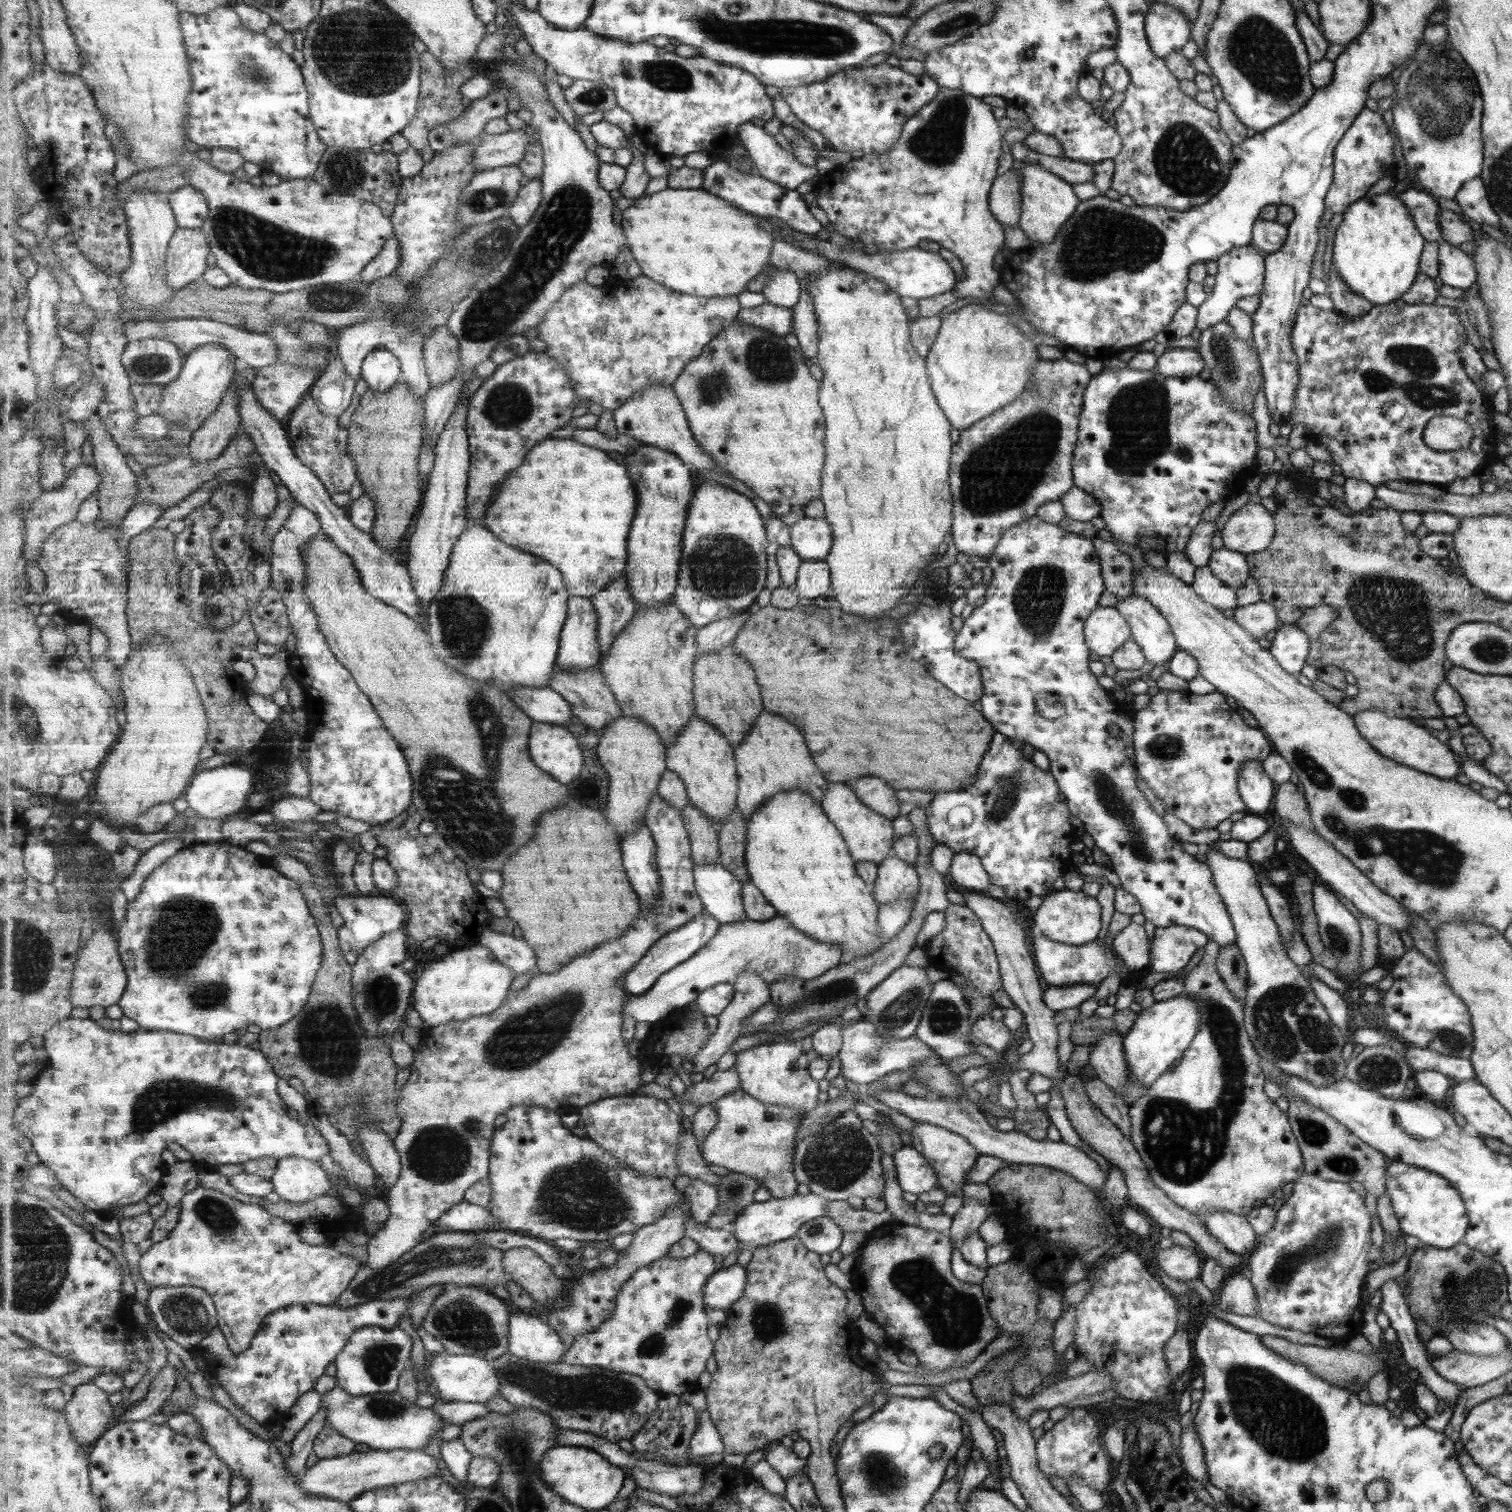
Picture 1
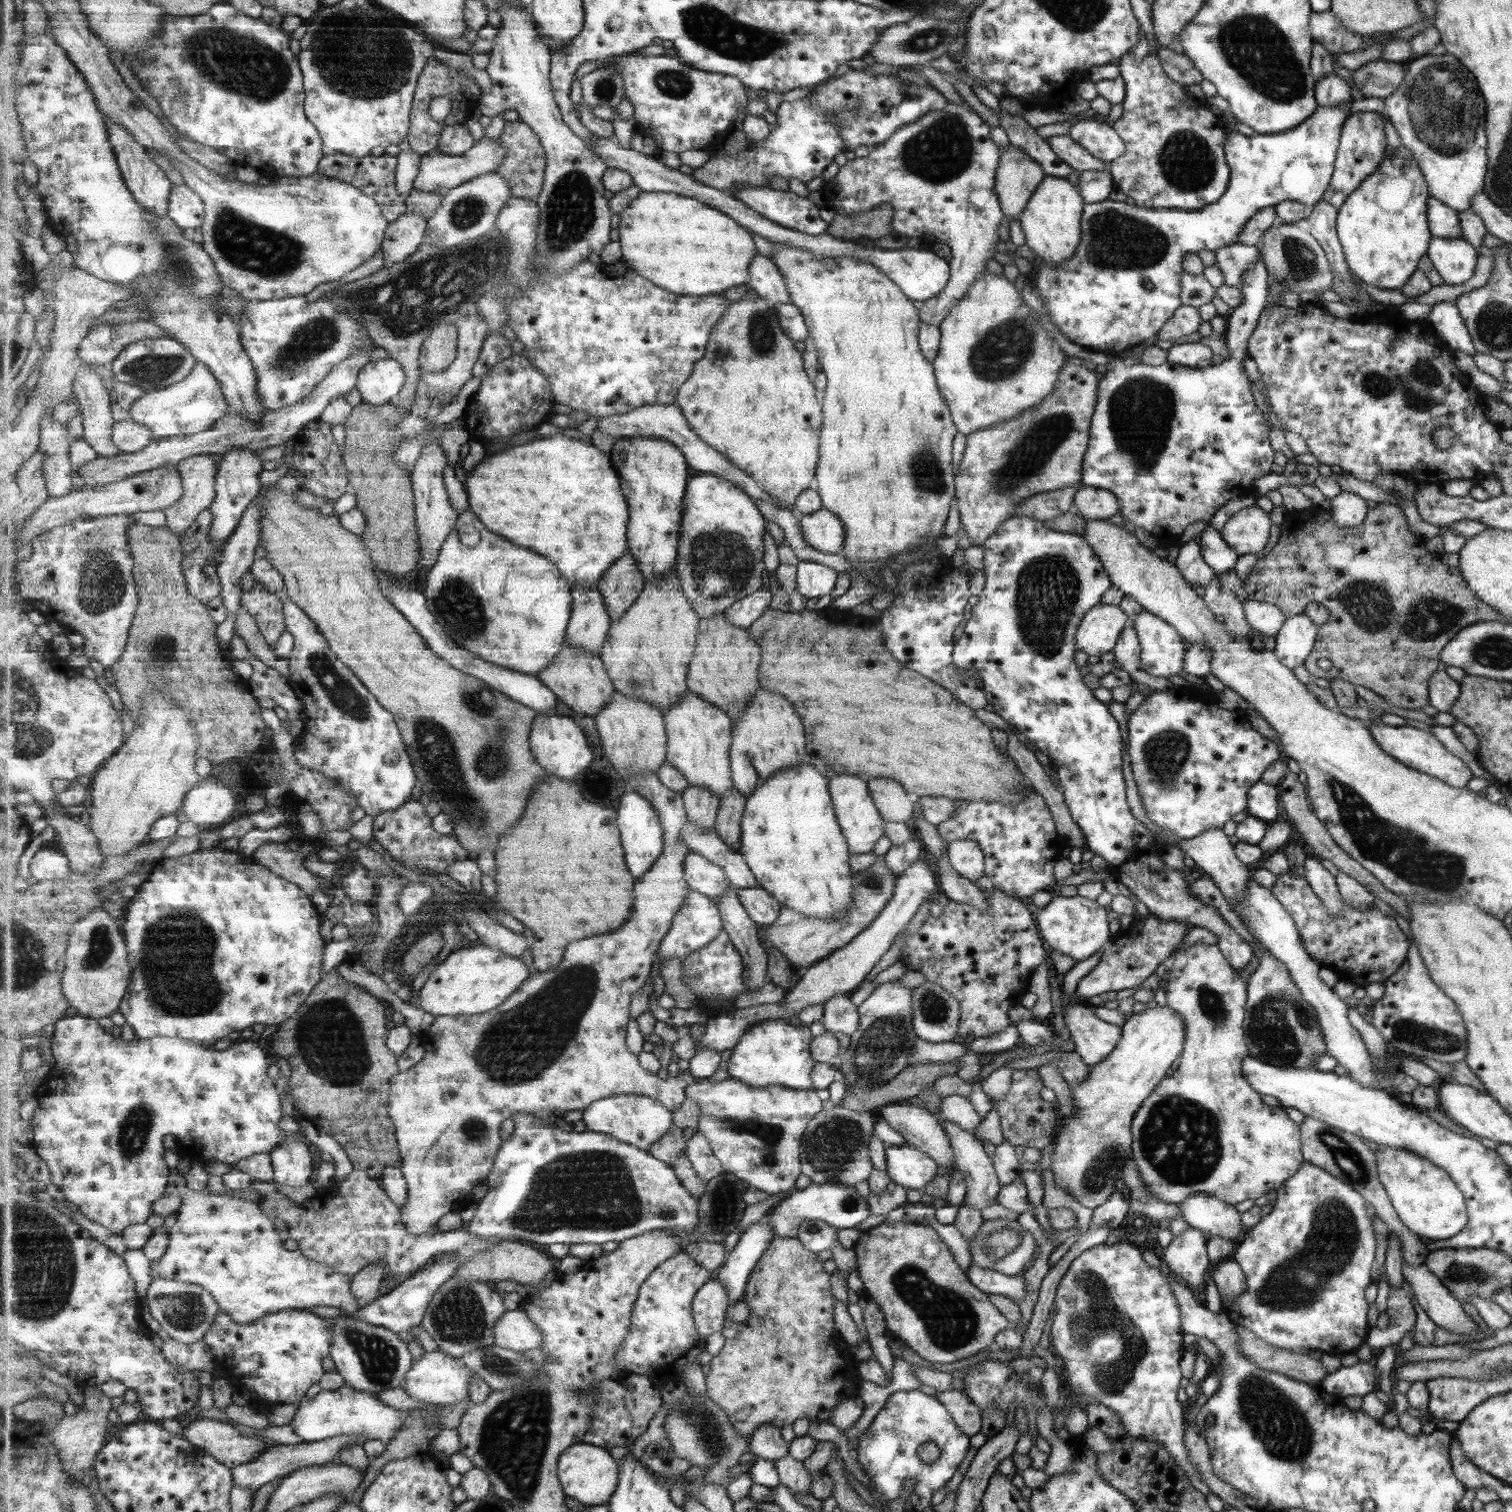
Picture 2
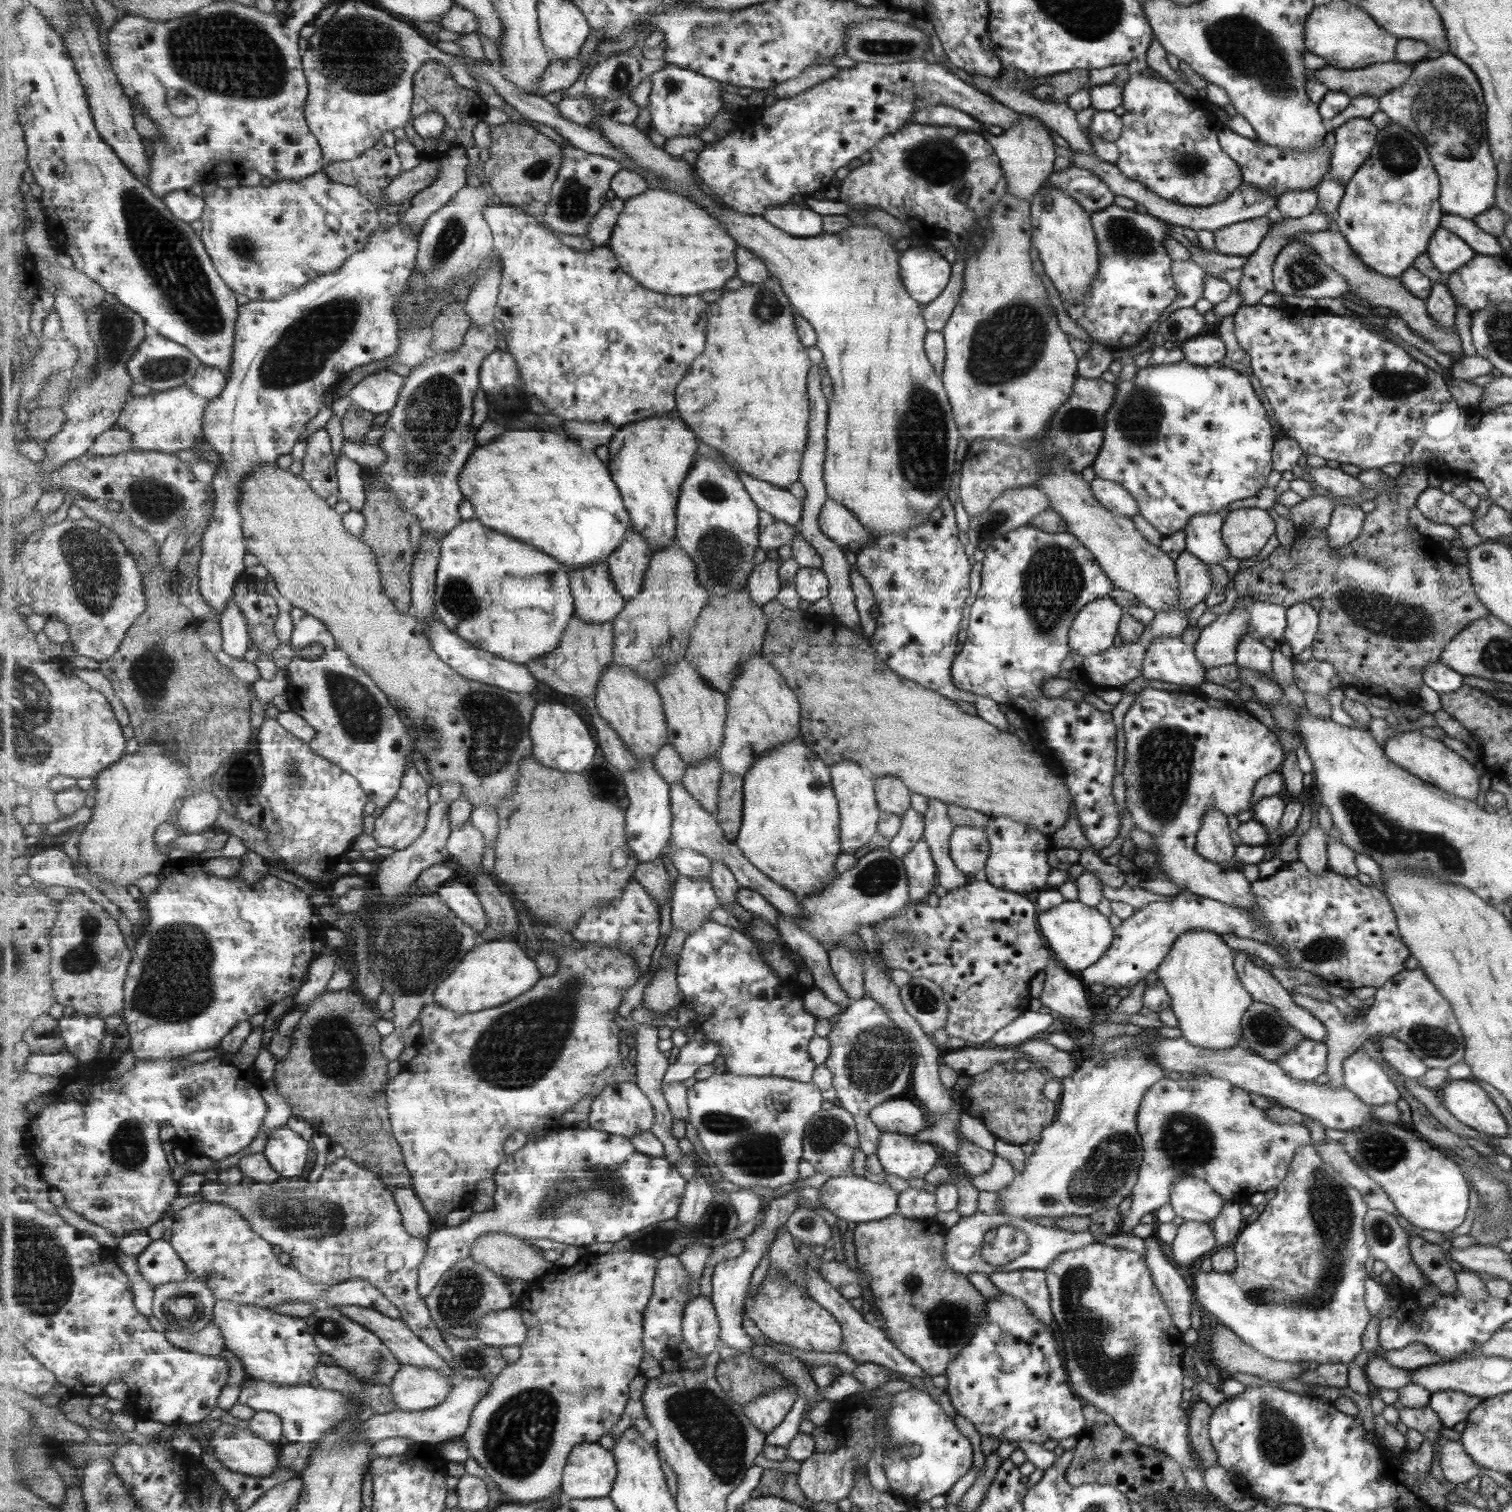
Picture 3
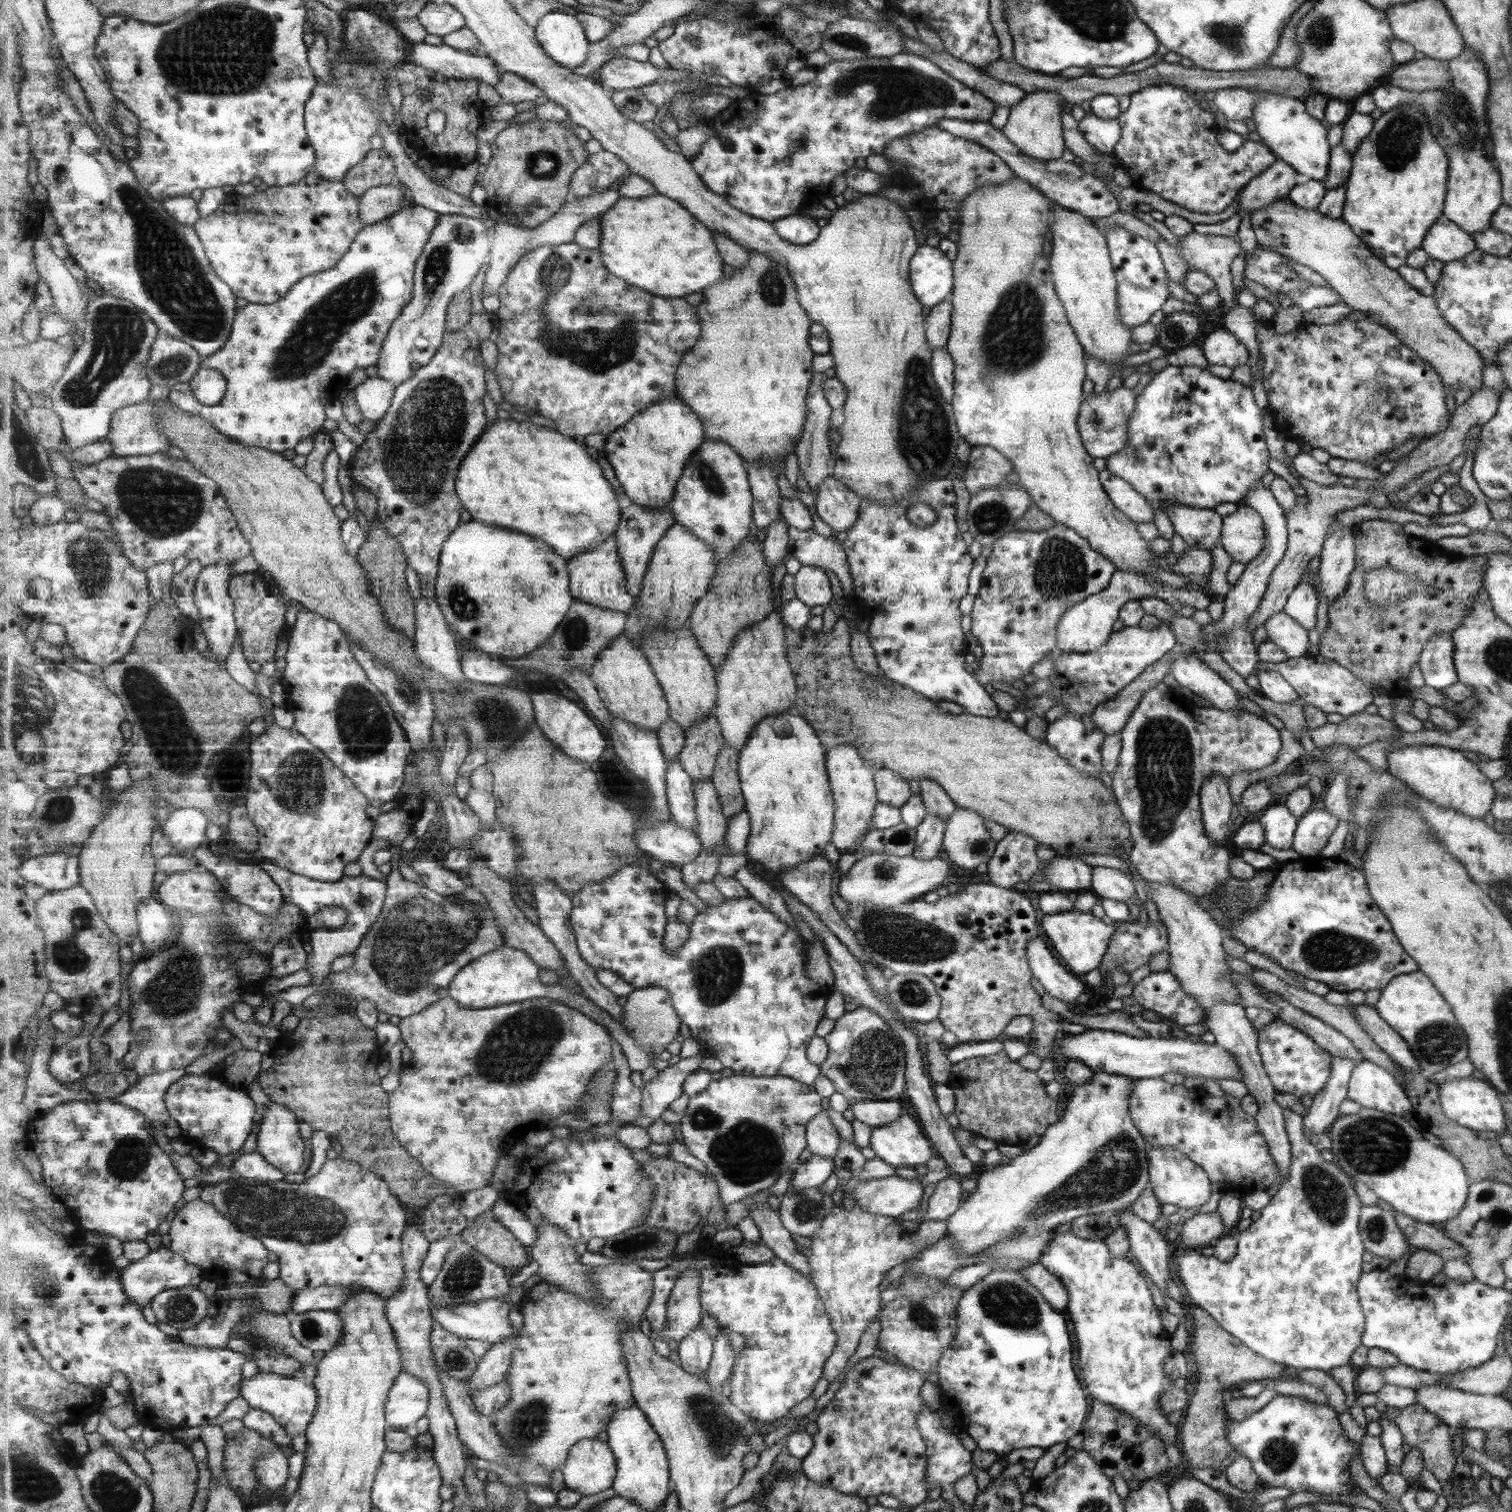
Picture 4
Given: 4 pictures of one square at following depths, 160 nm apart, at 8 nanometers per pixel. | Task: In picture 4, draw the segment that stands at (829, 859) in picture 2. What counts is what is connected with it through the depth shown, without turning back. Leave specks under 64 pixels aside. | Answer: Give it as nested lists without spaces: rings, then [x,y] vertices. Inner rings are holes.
[[[788,710],[782,717],[789,723],[792,732],[783,735],[773,730],[774,718],[767,717],[755,729],[750,742],[740,753],[740,779],[746,801],[746,810],[751,817],[751,834],[746,853],[752,860],[761,863],[771,872],[782,872],[790,866],[807,862],[812,856],[822,856],[823,848],[829,844],[834,832],[834,798],[831,796],[830,781],[825,774],[823,747],[815,730],[804,717],[795,716],[796,711]]]

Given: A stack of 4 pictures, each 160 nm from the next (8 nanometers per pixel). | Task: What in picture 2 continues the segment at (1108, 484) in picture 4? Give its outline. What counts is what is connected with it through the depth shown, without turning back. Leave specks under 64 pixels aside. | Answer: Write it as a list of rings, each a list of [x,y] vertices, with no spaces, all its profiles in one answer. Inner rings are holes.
[[[1085,485],[1077,487],[1073,493],[1072,505],[1084,521],[1107,519],[1118,512],[1118,502],[1113,494]]]

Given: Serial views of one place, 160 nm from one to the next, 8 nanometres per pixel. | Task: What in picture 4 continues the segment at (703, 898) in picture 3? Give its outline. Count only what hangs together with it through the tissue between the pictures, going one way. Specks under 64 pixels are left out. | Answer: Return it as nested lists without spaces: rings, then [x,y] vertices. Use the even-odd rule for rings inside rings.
[[[704,848],[699,858],[681,868],[685,884],[691,890],[695,890],[695,886],[701,882],[713,883],[718,875],[719,863],[720,854],[718,854],[718,850]]]

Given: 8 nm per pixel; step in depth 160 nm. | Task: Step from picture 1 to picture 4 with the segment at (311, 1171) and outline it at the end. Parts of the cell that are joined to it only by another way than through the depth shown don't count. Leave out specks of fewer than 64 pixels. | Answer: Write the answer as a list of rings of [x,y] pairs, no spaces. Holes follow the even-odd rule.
[[[270,1101],[259,1123],[257,1150],[285,1175],[303,1168],[305,1142],[299,1132],[298,1116],[286,1106]]]

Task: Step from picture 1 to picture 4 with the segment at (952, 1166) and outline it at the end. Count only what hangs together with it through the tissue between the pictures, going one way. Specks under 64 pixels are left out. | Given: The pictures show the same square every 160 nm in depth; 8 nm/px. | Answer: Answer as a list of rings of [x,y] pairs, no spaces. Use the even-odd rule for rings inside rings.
[[[858,1100],[849,1103],[854,1121],[868,1124],[872,1128],[895,1122],[904,1113],[896,1100]]]

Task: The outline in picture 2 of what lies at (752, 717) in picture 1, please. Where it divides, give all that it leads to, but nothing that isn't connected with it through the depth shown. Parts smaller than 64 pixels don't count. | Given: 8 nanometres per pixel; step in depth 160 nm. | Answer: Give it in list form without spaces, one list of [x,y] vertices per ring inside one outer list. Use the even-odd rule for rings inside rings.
[[[726,612],[700,620],[698,646],[690,663],[688,685],[707,702],[724,710],[734,725],[750,707],[757,691],[762,688],[760,666],[763,650],[747,628],[739,628],[726,619]]]

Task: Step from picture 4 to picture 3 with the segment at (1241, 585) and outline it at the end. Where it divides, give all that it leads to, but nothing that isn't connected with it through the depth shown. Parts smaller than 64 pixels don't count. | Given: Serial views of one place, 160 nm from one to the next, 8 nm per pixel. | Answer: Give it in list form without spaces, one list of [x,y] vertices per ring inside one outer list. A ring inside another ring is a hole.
[[[1237,596],[1235,601],[1235,609],[1233,611],[1218,615],[1209,626],[1199,629],[1198,637],[1192,647],[1194,648],[1195,657],[1198,658],[1205,670],[1235,663],[1236,642],[1243,633],[1247,633],[1245,631],[1248,622],[1246,606],[1252,603],[1253,600],[1248,598],[1248,596]]]

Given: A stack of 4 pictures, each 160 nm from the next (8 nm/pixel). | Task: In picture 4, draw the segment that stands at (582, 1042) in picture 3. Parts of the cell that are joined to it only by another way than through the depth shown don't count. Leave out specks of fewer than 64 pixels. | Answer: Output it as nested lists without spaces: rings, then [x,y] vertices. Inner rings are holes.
[[[449,996],[429,1005],[419,1014],[402,1019],[399,1025],[402,1030],[403,1041],[414,1053],[409,1064],[404,1065],[401,1070],[399,1086],[390,1093],[390,1114],[394,1134],[402,1142],[403,1148],[423,1166],[423,1169],[427,1170],[431,1177],[437,1179],[439,1183],[443,1183],[446,1188],[461,1193],[479,1190],[479,1188],[490,1185],[493,1177],[495,1177],[495,1169],[499,1165],[499,1160],[507,1154],[516,1139],[523,1138],[527,1132],[533,1130],[550,1128],[559,1116],[573,1113],[575,1107],[580,1104],[582,1098],[586,1095],[594,1076],[606,1064],[610,1064],[614,1060],[615,1040],[612,1034],[607,1031],[607,1028],[586,1017],[583,1012],[575,1007],[553,1004],[550,1000],[525,1000],[521,1003],[471,1009],[463,1008],[458,1000]]]

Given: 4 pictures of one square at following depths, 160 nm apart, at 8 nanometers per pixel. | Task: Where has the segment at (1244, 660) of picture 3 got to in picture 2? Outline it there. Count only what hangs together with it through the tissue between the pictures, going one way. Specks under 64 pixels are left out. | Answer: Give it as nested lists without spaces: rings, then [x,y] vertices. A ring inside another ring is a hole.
[[[1217,578],[1211,579],[1204,586],[1202,599],[1206,607],[1221,618],[1221,622],[1226,625],[1232,635],[1239,638],[1249,637],[1250,626],[1246,623],[1242,602],[1231,591],[1221,587]]]

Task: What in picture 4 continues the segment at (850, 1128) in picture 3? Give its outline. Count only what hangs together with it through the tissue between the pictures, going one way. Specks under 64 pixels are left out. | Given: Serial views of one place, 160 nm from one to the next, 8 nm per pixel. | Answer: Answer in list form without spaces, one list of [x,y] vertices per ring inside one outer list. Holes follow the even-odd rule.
[[[819,1111],[807,1123],[807,1150],[811,1155],[823,1156],[825,1159],[832,1160],[837,1153],[837,1147],[839,1147],[839,1138],[826,1111]]]

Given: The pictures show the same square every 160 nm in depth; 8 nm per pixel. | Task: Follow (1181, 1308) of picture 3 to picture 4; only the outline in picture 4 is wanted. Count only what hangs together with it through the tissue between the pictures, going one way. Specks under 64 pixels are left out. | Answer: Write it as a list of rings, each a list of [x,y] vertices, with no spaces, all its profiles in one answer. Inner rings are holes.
[[[1130,1208],[1114,1213],[1117,1216],[1118,1225],[1121,1225],[1130,1240],[1130,1253],[1132,1258],[1139,1262],[1139,1266],[1147,1273],[1149,1280],[1160,1292],[1165,1292],[1165,1282],[1171,1276],[1167,1258],[1169,1250],[1163,1236],[1149,1223],[1134,1216]]]

